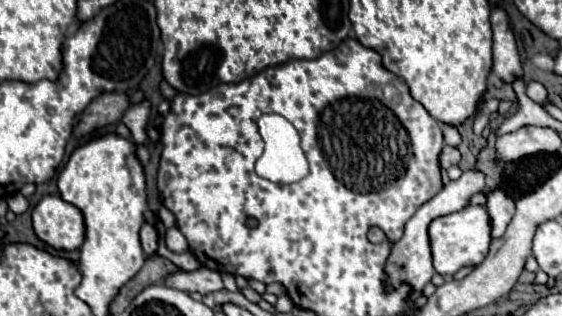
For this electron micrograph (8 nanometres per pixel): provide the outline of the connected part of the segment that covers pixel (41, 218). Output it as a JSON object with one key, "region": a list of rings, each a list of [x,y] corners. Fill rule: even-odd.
{"region":[[[48,195],[32,211],[36,235],[54,249],[74,251],[84,243],[84,215],[62,197]]]}

